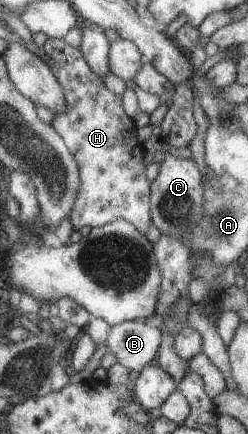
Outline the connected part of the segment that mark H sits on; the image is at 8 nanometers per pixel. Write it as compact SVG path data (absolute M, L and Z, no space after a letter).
M47 38L42 48L51 61L47 67L51 68L65 99L63 113L50 112L50 126L64 141L79 170L80 186L68 217L73 231L85 225L96 228L123 219L144 234L151 225L150 183L145 179L144 149L137 141L133 120L123 111L122 96L105 87L101 78L89 69L79 48L57 38Z

